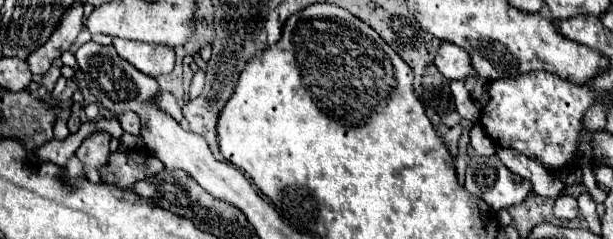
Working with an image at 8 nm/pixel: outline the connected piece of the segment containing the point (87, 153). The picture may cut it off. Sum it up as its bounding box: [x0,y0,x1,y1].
[76,131,112,169]

